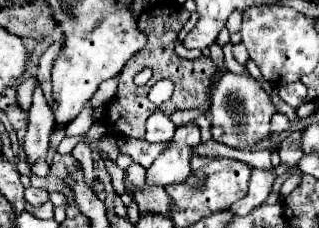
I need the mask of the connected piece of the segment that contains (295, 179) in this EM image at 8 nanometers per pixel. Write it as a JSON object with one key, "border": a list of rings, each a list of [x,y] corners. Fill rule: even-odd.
{"border":[[[293,173],[289,178],[283,183],[280,194],[281,198],[284,200],[301,182],[301,174]]]}

